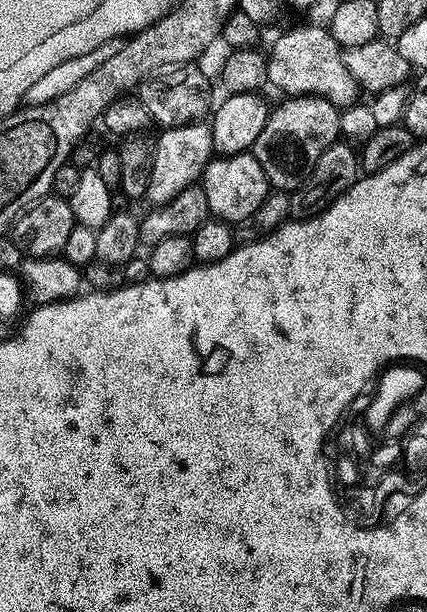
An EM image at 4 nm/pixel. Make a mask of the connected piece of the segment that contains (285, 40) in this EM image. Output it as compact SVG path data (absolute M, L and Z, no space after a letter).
M326 26L289 28L272 41L266 57L267 83L284 91L284 96L316 95L340 109L352 106L360 98L361 89L353 81L353 73L345 69L343 48Z

